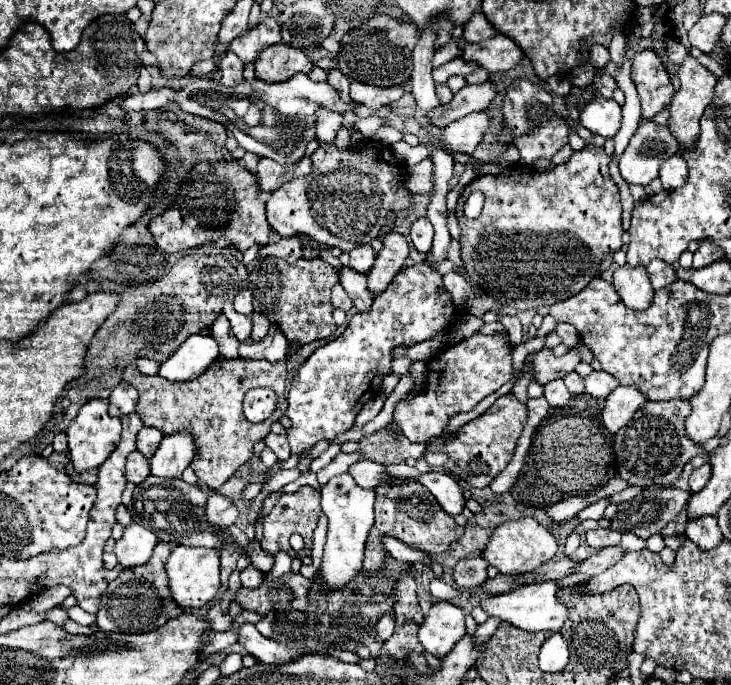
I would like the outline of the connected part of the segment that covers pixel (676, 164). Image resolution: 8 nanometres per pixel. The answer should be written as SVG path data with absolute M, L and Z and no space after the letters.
M680 154L670 156L660 168L660 180L666 190L680 188L688 178L688 166Z

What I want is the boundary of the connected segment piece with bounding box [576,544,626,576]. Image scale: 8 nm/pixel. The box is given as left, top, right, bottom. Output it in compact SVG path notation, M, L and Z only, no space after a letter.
M618 544L618 546L612 546L612 548L604 548L604 550L600 550L598 554L590 556L588 560L580 562L580 564L576 566L576 570L578 570L580 574L598 576L600 572L604 572L604 570L608 570L612 564L616 564L624 554L626 554L626 550L624 550L620 544Z

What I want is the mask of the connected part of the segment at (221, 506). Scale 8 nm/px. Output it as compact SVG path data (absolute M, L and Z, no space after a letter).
M212 492L212 496L206 502L206 520L212 526L222 528L222 526L232 526L236 518L238 518L236 504L228 496Z

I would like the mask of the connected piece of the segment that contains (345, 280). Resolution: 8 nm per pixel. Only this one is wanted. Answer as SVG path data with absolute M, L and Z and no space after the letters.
M350 266L338 268L338 282L346 290L346 294L352 298L358 312L366 312L374 300L366 288L366 274L354 272Z

